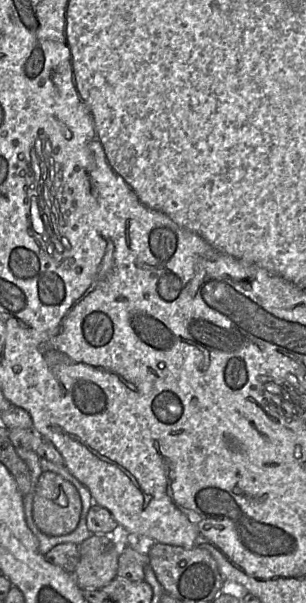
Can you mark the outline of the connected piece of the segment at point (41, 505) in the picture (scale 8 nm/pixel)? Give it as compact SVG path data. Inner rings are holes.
M43 471L33 492L33 520L48 536L63 536L78 526L82 510L77 489L62 476Z

